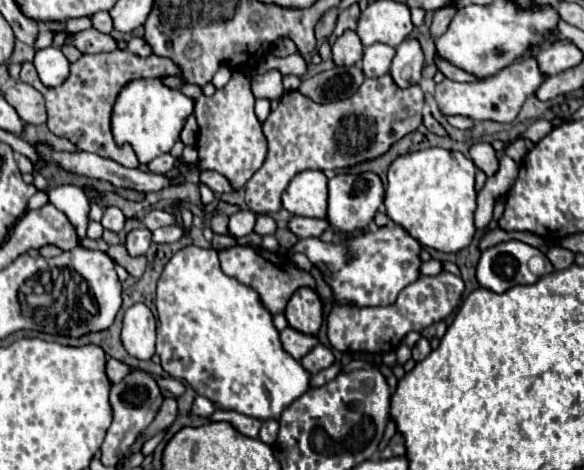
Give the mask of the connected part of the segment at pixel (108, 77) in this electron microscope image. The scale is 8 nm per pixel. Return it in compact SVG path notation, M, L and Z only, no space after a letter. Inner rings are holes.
M117 48L115 52L109 52L109 54L81 54L81 58L71 64L69 80L63 82L61 88L43 86L32 62L26 62L21 67L21 80L33 86L35 90L41 90L41 94L45 96L47 128L55 136L63 136L71 140L79 150L117 160L119 164L129 168L137 168L139 160L135 158L135 152L131 146L127 144L115 146L115 140L111 134L111 110L115 104L115 98L127 82L137 78L161 78L163 74L175 76L183 82L183 76L179 74L179 66L175 66L175 62L171 62L169 58L163 58L157 54L151 54L151 58L139 58L125 48L123 50Z

